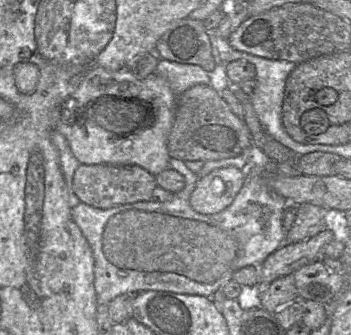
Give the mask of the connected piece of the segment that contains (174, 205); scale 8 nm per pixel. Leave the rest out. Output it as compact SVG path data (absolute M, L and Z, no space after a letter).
M170 158L169 168L185 178L184 188L174 193L170 201L139 201L107 209L80 202L71 208L73 220L93 251L94 285L99 304L109 304L124 293L149 290L213 297L233 279L236 271L246 266L260 266L285 242L287 232L282 228L282 217L289 202L266 186L262 179L264 168L249 166L245 171L243 186L234 201L223 211L209 215L196 212L189 202L198 174L191 171L185 161L176 158Z

